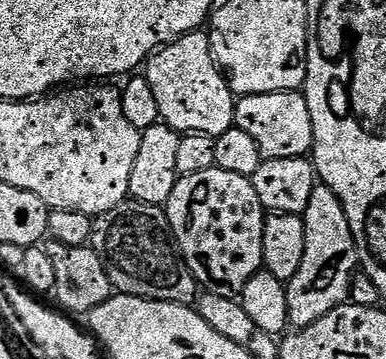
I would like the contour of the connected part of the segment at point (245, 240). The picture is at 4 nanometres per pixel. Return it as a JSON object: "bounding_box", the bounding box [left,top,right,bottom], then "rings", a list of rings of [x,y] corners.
{"bounding_box":[164,167,267,297],"rings":[[[217,167],[200,170],[200,174],[179,176],[164,207],[174,243],[178,245],[182,259],[190,267],[191,274],[198,279],[199,285],[206,292],[216,295],[241,297],[244,286],[248,286],[248,278],[252,278],[263,267],[264,222],[267,213],[256,194],[253,179]]]}

